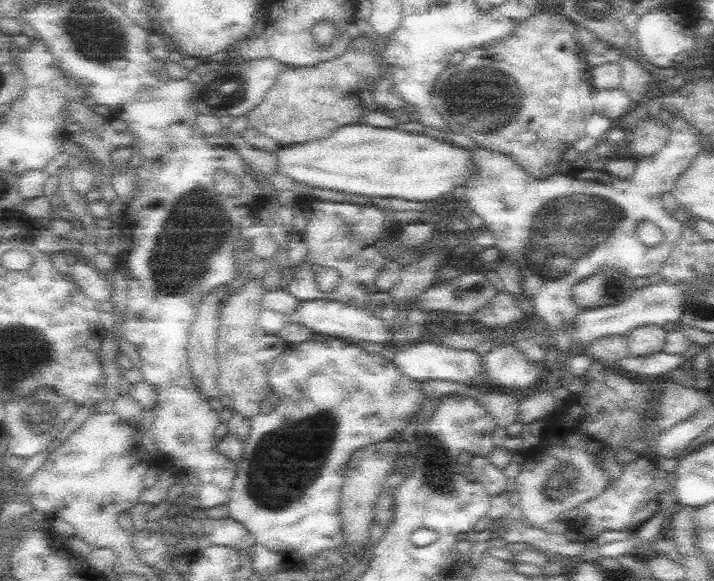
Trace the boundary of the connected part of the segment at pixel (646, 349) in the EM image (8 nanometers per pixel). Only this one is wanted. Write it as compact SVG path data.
M644 325L632 329L626 335L631 354L646 356L664 350L668 327Z

